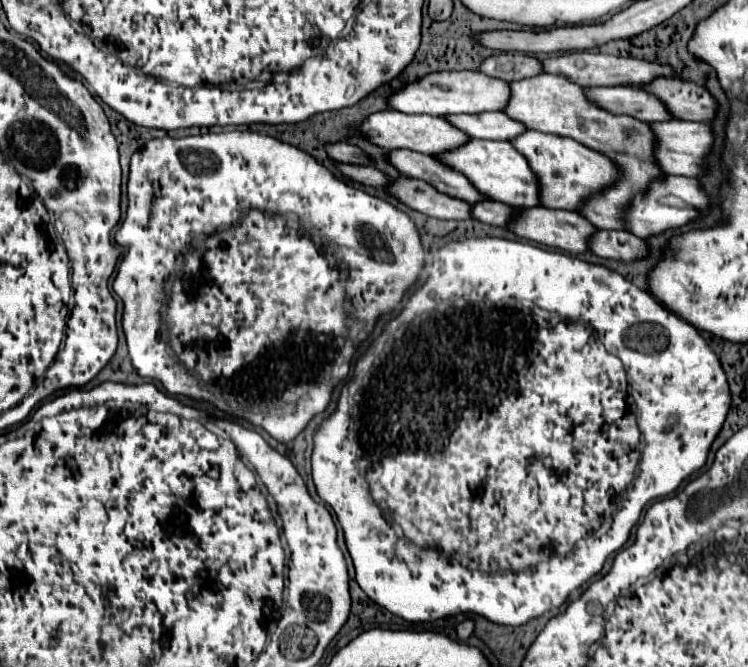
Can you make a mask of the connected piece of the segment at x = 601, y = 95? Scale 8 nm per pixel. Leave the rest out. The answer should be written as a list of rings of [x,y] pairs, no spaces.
[[[586,88],[586,94],[612,114],[628,114],[646,122],[666,122],[674,118],[660,98],[642,88]]]

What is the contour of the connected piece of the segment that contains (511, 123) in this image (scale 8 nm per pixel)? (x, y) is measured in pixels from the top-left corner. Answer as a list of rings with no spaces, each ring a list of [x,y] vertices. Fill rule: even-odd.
[[[482,112],[482,114],[454,114],[446,116],[446,120],[460,130],[464,130],[470,138],[482,138],[482,140],[514,140],[526,128],[514,120],[508,118],[504,112]]]

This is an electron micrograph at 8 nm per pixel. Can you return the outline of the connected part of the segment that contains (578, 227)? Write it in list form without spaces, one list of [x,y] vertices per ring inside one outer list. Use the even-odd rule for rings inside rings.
[[[536,206],[536,208],[524,208],[518,218],[514,218],[514,222],[508,224],[508,228],[528,240],[534,240],[538,244],[550,246],[550,248],[558,248],[570,254],[582,254],[588,250],[588,240],[598,232],[598,228],[594,228],[594,224],[590,224],[582,214],[578,212],[568,212],[568,210],[552,210],[552,208],[544,208],[544,206]]]

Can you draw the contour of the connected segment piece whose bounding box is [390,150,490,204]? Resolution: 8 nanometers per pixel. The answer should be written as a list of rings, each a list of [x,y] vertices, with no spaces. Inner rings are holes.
[[[394,150],[390,152],[390,162],[402,174],[430,182],[436,190],[442,190],[444,194],[450,194],[454,198],[466,200],[470,204],[490,200],[480,190],[474,190],[474,186],[464,174],[458,174],[458,170],[450,170],[450,166],[442,166],[438,158],[432,158],[428,154],[418,154],[412,150]]]

